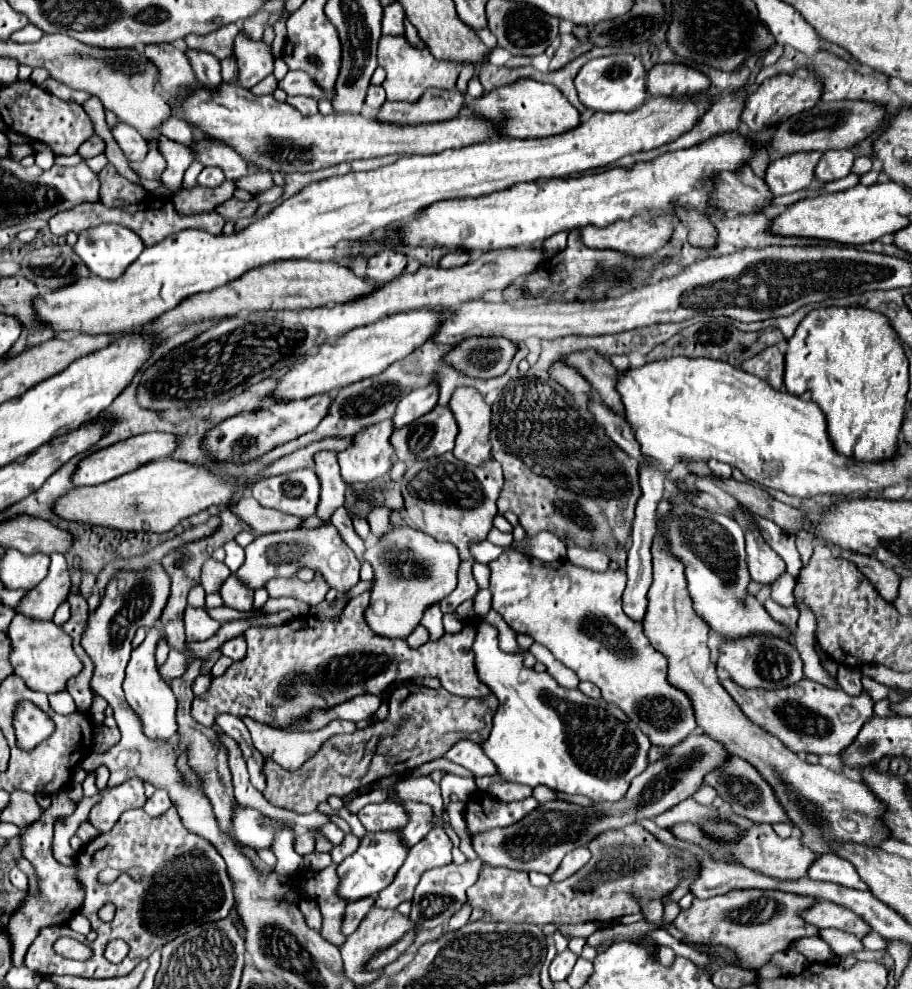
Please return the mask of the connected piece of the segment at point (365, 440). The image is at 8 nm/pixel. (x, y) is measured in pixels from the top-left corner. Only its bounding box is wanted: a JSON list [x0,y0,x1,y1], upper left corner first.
[338,420,397,488]

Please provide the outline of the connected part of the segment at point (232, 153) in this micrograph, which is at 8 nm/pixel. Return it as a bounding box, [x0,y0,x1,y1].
[192,132,248,180]

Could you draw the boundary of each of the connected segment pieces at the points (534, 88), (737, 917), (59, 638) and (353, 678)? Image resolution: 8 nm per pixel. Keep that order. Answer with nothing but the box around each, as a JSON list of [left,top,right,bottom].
[[472,80,580,138],[676,890,820,970],[8,614,84,694],[192,590,492,728]]

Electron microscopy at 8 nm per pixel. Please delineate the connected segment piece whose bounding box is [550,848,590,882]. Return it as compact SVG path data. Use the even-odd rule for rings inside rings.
M580 848L580 850L574 850L570 852L558 866L558 870L550 876L552 882L558 882L558 880L564 880L566 876L572 876L574 872L578 872L586 862L590 860L590 852L586 848Z

